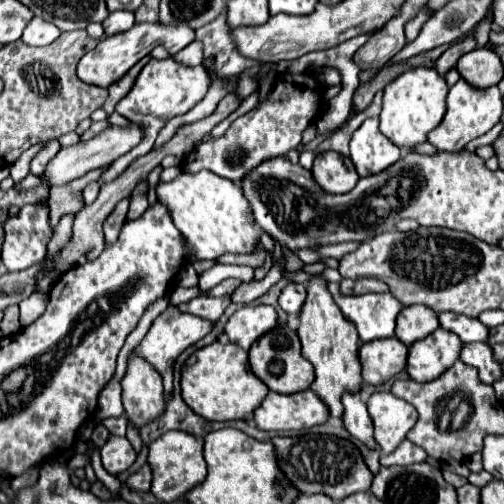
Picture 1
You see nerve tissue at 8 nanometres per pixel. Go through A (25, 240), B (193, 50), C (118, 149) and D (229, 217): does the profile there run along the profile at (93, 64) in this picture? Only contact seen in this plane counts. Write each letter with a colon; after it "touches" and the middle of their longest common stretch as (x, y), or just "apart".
A: apart
B: touches (182, 48)
C: apart
D: apart

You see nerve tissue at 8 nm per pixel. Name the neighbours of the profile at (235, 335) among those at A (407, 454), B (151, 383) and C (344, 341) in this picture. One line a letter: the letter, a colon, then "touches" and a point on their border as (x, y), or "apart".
A: apart
B: apart
C: apart

